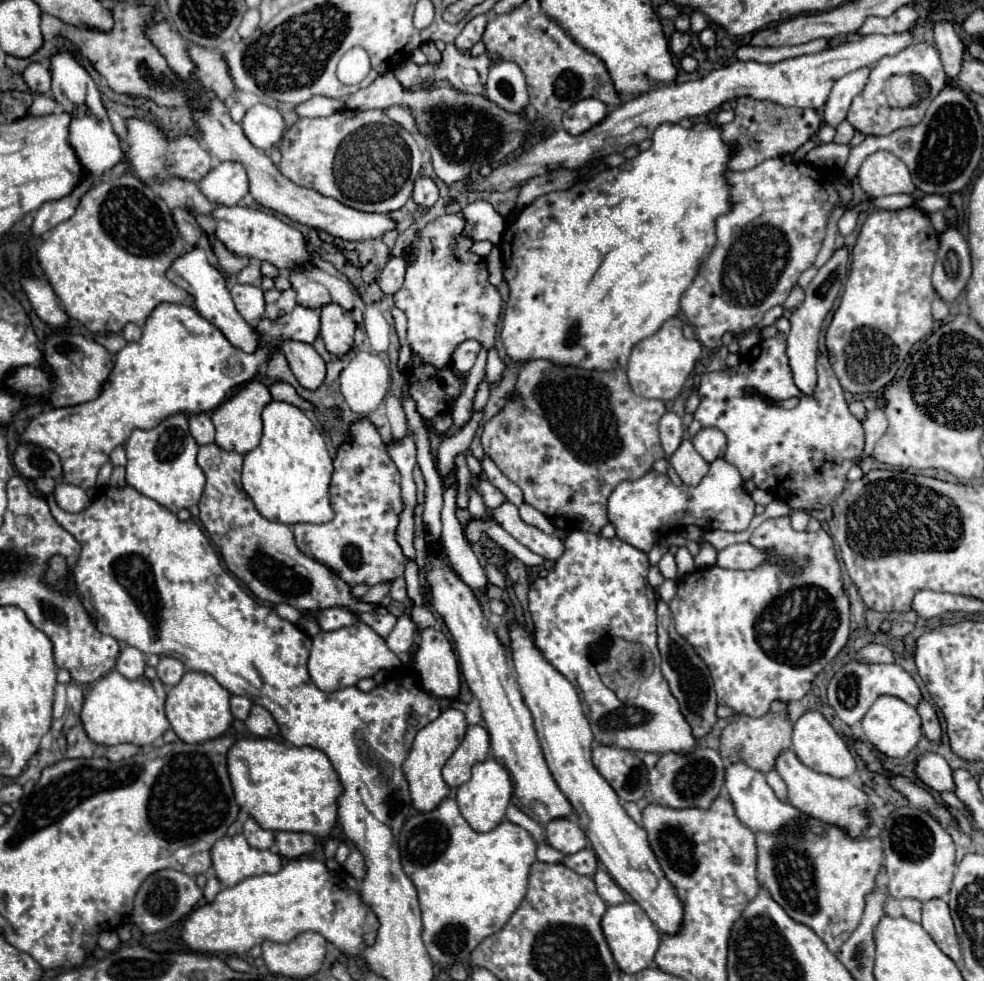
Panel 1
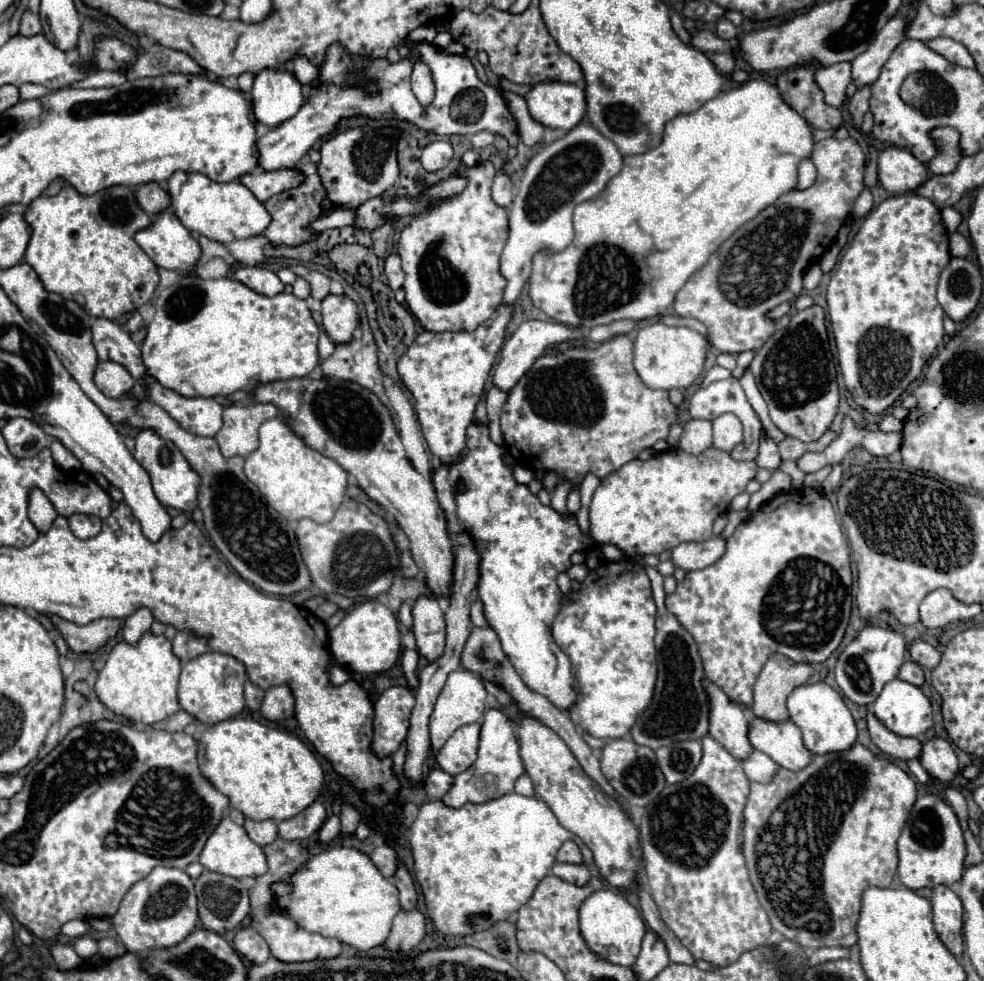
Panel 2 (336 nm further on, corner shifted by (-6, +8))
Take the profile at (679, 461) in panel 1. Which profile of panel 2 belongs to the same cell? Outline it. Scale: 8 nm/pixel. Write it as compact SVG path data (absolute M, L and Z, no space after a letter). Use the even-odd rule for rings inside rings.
M689 420L683 426L679 448L689 454L701 454L709 446L711 446L711 422L709 420Z

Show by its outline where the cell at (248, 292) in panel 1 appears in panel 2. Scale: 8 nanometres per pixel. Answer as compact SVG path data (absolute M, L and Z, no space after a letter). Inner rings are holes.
M241 266L235 270L235 278L263 296L275 296L275 294L283 292L283 284L277 278L277 274L267 270L267 268Z

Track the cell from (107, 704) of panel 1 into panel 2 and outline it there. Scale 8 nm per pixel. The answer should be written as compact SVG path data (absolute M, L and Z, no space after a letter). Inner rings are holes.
M145 632L137 644L129 644L121 640L111 650L105 668L97 676L95 692L99 700L119 716L125 716L133 722L155 724L179 712L181 706L177 702L177 680L181 672L181 660L171 650L171 640L155 636L153 632Z

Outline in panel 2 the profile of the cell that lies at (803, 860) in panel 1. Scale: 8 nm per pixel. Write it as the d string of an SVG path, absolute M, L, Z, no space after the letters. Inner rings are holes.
M855 742L851 748L847 748L843 752L831 752L831 754L823 754L823 756L815 754L811 758L809 766L799 770L797 774L787 770L787 768L779 768L771 782L767 782L767 784L751 782L751 794L749 794L749 800L747 800L745 810L743 810L743 856L747 862L751 884L757 892L759 904L767 912L773 930L777 930L779 934L783 934L785 938L793 940L795 944L799 944L803 948L825 948L825 946L849 948L849 946L855 946L857 944L855 926L857 926L859 910L861 910L861 894L869 886L879 886L879 888L891 886L893 876L897 872L897 860L899 860L897 858L897 840L899 840L899 834L901 834L901 830L909 818L909 812L915 804L915 798L917 798L915 780L905 770L901 770L895 762L889 762L885 758L875 756L869 748L861 746L859 742ZM775 828L781 828L779 842L773 836Z

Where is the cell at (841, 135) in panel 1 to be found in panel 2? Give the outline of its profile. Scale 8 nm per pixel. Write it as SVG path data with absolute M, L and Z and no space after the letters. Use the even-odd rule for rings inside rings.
M861 86L857 88L857 92L853 94L853 98L849 100L849 112L853 116L853 122L857 126L861 126L861 118L863 114L869 110L869 98L871 98L871 88L869 86Z

